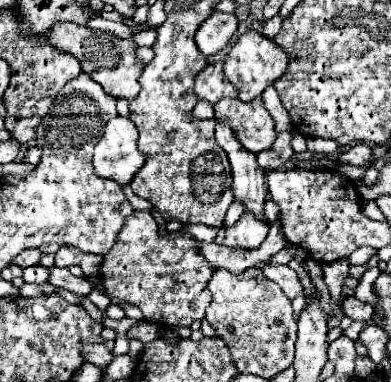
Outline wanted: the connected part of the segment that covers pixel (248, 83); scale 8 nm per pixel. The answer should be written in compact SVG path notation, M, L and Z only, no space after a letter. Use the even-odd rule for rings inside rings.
M247 30L245 34L241 34L237 44L227 54L225 76L239 90L239 98L243 102L251 102L253 98L259 98L267 86L271 86L277 78L281 78L281 74L285 74L287 64L289 56L283 50L279 50L279 46L273 40L265 38L255 30Z

